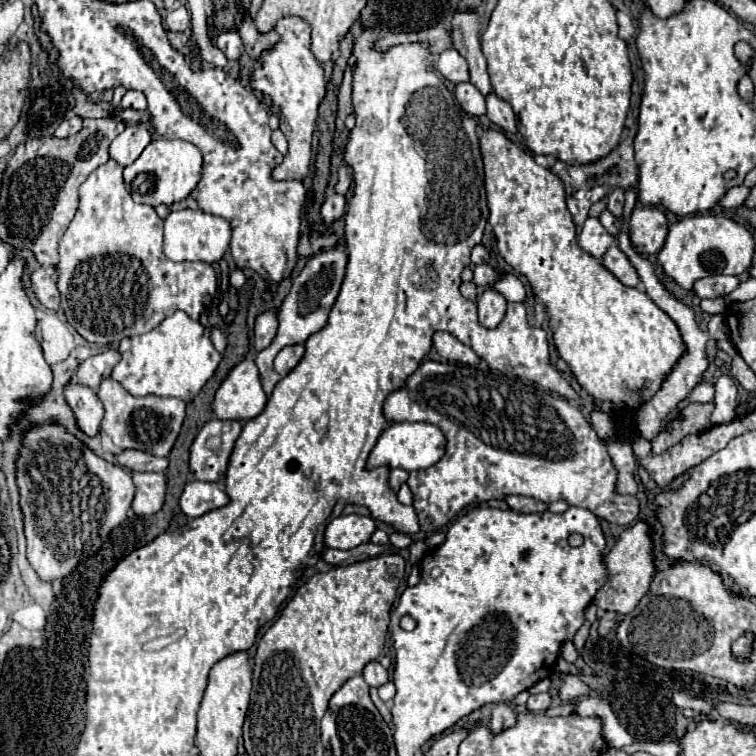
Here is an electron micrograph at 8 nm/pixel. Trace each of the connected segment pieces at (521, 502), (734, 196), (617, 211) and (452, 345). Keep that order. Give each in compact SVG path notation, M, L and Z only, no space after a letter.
M519 495L507 497L507 505L517 513L543 513L547 509L547 503L531 497L519 497Z
M739 185L739 187L731 187L721 199L719 199L719 205L725 207L725 209L731 209L731 207L739 207L743 205L743 201L747 199L749 195L749 189L745 185Z
M613 189L607 197L607 209L613 213L613 215L621 215L623 211L623 203L625 203L625 191L623 189Z
M437 331L433 335L433 347L441 355L441 359L445 359L445 361L463 363L463 365L475 365L475 363L479 363L479 357L475 355L475 351L471 347L463 345L461 341L457 341L451 333Z

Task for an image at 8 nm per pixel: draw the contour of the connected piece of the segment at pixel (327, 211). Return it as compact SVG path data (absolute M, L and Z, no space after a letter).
M329 193L329 195L325 197L323 207L321 207L321 219L323 219L323 223L325 223L325 225L331 225L333 221L337 221L337 219L343 215L345 205L347 205L347 201L345 201L343 195Z

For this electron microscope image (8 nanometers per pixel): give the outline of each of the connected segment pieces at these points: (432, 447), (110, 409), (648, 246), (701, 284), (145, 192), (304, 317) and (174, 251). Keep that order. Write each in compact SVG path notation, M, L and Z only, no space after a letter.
M391 423L381 437L377 439L373 451L367 459L367 469L375 467L389 467L389 469L405 469L405 471L419 471L435 465L445 453L445 437L439 427L431 423Z
M105 379L97 391L105 405L105 417L101 421L101 431L105 431L115 447L123 449L139 449L151 453L155 457L167 457L173 449L177 435L181 431L181 423L185 419L185 401L175 397L133 397L119 385L115 379Z
M655 207L633 209L627 227L629 227L631 245L639 255L643 253L655 255L663 247L669 229L665 213Z
M711 275L695 281L691 287L691 295L697 295L699 299L715 299L715 297L725 297L733 289L737 289L739 279L731 275Z
M153 139L143 153L125 167L123 179L129 187L129 193L137 203L145 203L157 207L159 203L171 205L175 201L185 199L201 179L201 165L203 157L199 149L187 141L171 141L171 139Z
M339 243L339 245L335 245L329 251L321 251L321 253L313 255L313 257L309 257L309 261L303 267L303 271L293 279L291 291L289 291L289 295L285 297L285 301L281 303L281 309L279 309L279 331L277 331L277 337L273 339L271 347L259 351L257 359L255 359L255 363L259 367L259 373L261 373L263 389L268 396L271 395L273 387L277 385L277 381L281 379L273 371L275 355L285 345L305 343L309 335L313 335L313 333L317 333L317 331L321 331L325 327L327 317L329 317L329 309L335 303L335 299L339 295L339 289L341 289L341 283L343 283L343 277L345 277L345 265L347 265L345 245Z
M181 209L171 211L165 219L165 241L163 241L163 253L171 261L205 261L215 263L223 257L225 249L231 241L231 227L223 217L215 217L203 211L193 209Z

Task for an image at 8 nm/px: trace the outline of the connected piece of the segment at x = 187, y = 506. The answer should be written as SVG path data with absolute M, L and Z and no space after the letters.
M191 481L185 485L185 491L179 499L181 511L187 517L201 517L207 511L219 509L229 503L229 497L219 485L215 483L203 483L203 481Z

